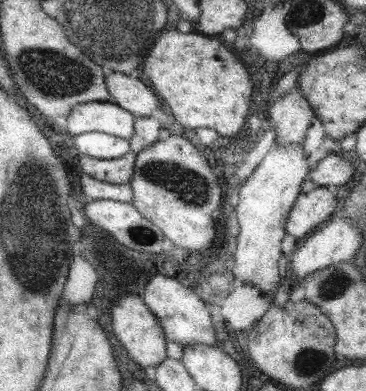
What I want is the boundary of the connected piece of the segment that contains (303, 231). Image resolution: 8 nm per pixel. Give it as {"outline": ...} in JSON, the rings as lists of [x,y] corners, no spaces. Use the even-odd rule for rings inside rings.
{"outline":[[[316,186],[313,191],[302,191],[289,212],[285,231],[302,241],[329,220],[335,207],[336,189]]]}

